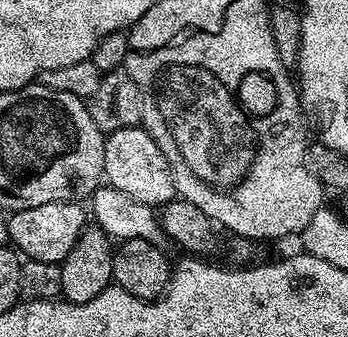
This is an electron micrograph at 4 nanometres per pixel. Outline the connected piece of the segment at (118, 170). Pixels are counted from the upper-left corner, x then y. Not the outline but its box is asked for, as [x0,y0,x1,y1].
[104,126,177,206]

